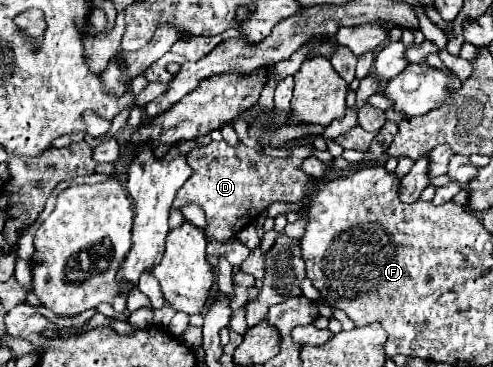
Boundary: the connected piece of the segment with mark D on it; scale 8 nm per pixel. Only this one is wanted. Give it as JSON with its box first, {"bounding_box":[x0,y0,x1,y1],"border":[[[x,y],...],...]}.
{"bounding_box":[173,140,313,242],"border":[[[225,140],[211,142],[209,146],[199,146],[187,154],[187,164],[191,166],[191,178],[181,186],[173,202],[175,210],[187,204],[197,204],[203,208],[207,218],[207,238],[217,242],[227,242],[245,224],[257,220],[269,204],[273,202],[297,202],[313,188],[313,180],[299,170],[301,162],[313,152],[309,142],[289,144],[289,158],[271,158],[249,150],[239,142],[237,148],[229,146]]]}

